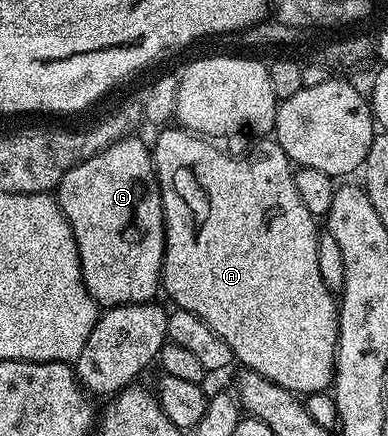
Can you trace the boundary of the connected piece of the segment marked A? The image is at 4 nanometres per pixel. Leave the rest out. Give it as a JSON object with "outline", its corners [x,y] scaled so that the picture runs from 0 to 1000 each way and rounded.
{"outline":[[[436,287],[412,303],[405,321],[392,321],[394,385],[410,415],[420,489],[425,491],[425,587],[415,610],[415,658],[436,674],[448,706],[503,718],[513,736],[523,736],[557,768],[575,773],[595,800],[603,826],[634,851],[655,851],[688,874],[755,899],[768,911],[809,906],[814,897],[845,899],[858,885],[858,839],[869,817],[869,743],[871,688],[861,670],[832,654],[832,635],[822,628],[822,537],[820,505],[781,470],[771,454],[771,433],[760,433],[758,376],[745,372],[740,351],[716,333],[711,317],[673,314],[634,356],[588,356],[567,346],[557,326],[500,303],[479,300],[464,287]]]}

